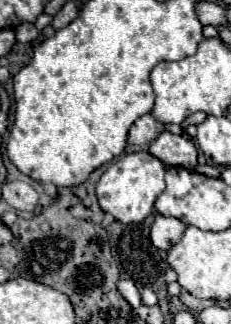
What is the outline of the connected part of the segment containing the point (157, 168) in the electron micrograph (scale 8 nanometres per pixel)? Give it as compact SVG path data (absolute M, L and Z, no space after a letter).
M137 151L119 157L113 161L107 171L101 175L97 183L97 201L105 213L111 213L115 221L131 225L131 223L141 223L149 213L153 213L153 203L155 199L163 193L165 189L165 165L155 159L147 151Z

